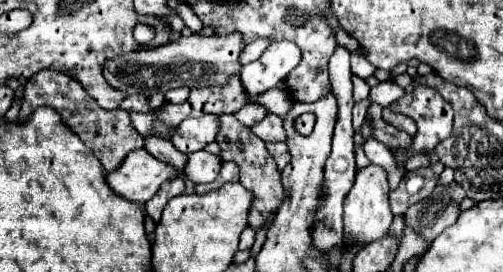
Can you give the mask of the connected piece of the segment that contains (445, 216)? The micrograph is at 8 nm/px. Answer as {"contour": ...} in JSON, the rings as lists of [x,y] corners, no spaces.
{"contour":[[[456,183],[438,185],[428,197],[430,207],[426,207],[426,199],[420,201],[418,203],[420,209],[408,209],[404,213],[404,223],[412,231],[420,233],[426,239],[426,243],[430,243],[434,241],[434,237],[438,237],[438,233],[442,233],[458,219],[460,201],[464,197],[466,197],[464,189],[458,187]]]}

